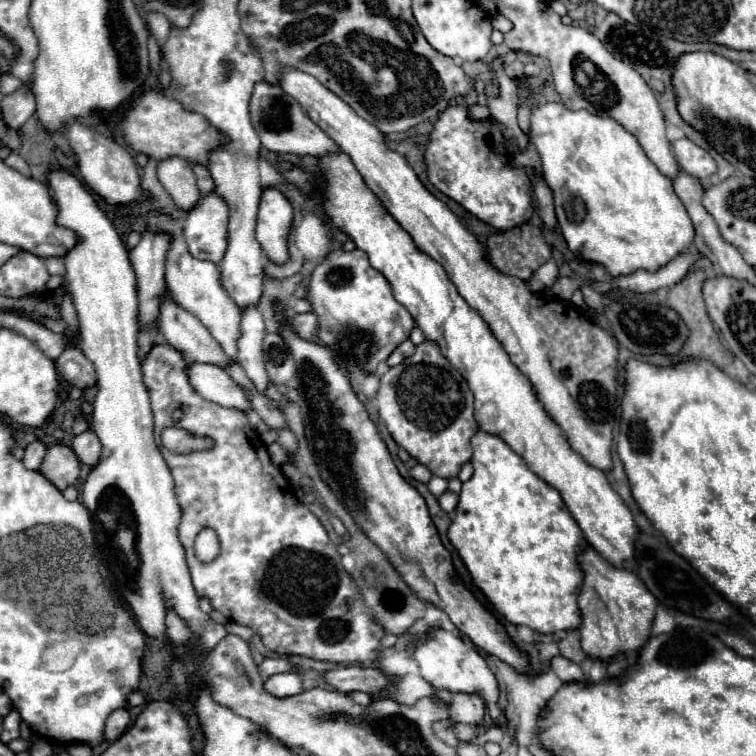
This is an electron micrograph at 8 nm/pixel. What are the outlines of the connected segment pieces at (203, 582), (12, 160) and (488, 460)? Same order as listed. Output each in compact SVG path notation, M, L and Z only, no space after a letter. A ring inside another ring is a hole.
M154 344L152 350L142 360L144 384L150 392L150 402L154 410L154 436L160 442L162 428L176 426L202 438L210 438L214 444L210 450L198 450L190 454L174 454L160 448L174 484L176 498L182 508L182 520L178 526L178 538L186 550L186 562L198 596L208 596L210 604L220 610L228 620L250 626L260 634L264 646L280 656L298 654L314 660L326 660L340 666L358 664L366 668L378 668L394 684L398 676L386 672L380 662L380 642L384 636L384 626L364 608L362 596L354 590L350 576L342 570L340 554L328 538L328 532L320 520L308 510L308 506L296 498L290 482L284 478L282 470L272 464L270 454L250 426L248 418L240 410L222 408L208 402L196 394L188 380L190 362L176 348L168 344ZM212 528L220 538L220 556L214 562L204 564L194 554L194 540L200 530Z
M10 152L8 154L8 158L4 160L10 168L14 168L14 170L18 170L20 174L24 174L24 176L30 176L30 170L28 170L28 164L24 162L24 158L22 156L18 156L16 152Z
M478 430L472 436L472 448L474 474L462 484L460 502L448 528L448 540L468 568L474 586L488 598L494 610L512 624L528 626L540 634L578 628L580 610L576 598L582 588L582 570L576 562L576 554L586 546L582 530L566 510L560 494L530 472L524 460L512 452L502 438Z

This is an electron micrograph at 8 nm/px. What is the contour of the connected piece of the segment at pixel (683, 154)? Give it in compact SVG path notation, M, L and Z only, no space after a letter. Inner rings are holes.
M688 138L676 140L672 144L672 148L674 148L678 166L686 174L690 174L698 180L706 180L712 174L716 174L716 162L712 160L712 156L706 150L702 150L700 146L696 146L692 140L688 140Z

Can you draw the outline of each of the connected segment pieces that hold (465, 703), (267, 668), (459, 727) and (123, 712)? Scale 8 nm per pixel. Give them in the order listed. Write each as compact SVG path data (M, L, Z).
M452 694L448 704L452 722L482 724L484 720L484 702L478 694Z
M264 658L262 664L258 664L258 672L260 672L260 678L266 682L272 674L278 674L278 672L290 672L290 670L296 670L286 658Z
M454 724L454 732L456 732L458 740L472 740L479 734L478 727L468 724Z
M126 708L114 710L114 712L108 716L108 720L106 720L106 730L104 730L106 740L112 742L112 740L120 738L122 732L128 728L128 724L130 724L130 714L128 714L128 710L126 710Z

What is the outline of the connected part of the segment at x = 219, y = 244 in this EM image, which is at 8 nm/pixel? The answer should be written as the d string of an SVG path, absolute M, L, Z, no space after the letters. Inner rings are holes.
M212 190L188 210L182 228L188 252L198 260L218 264L228 244L228 204L216 190Z

